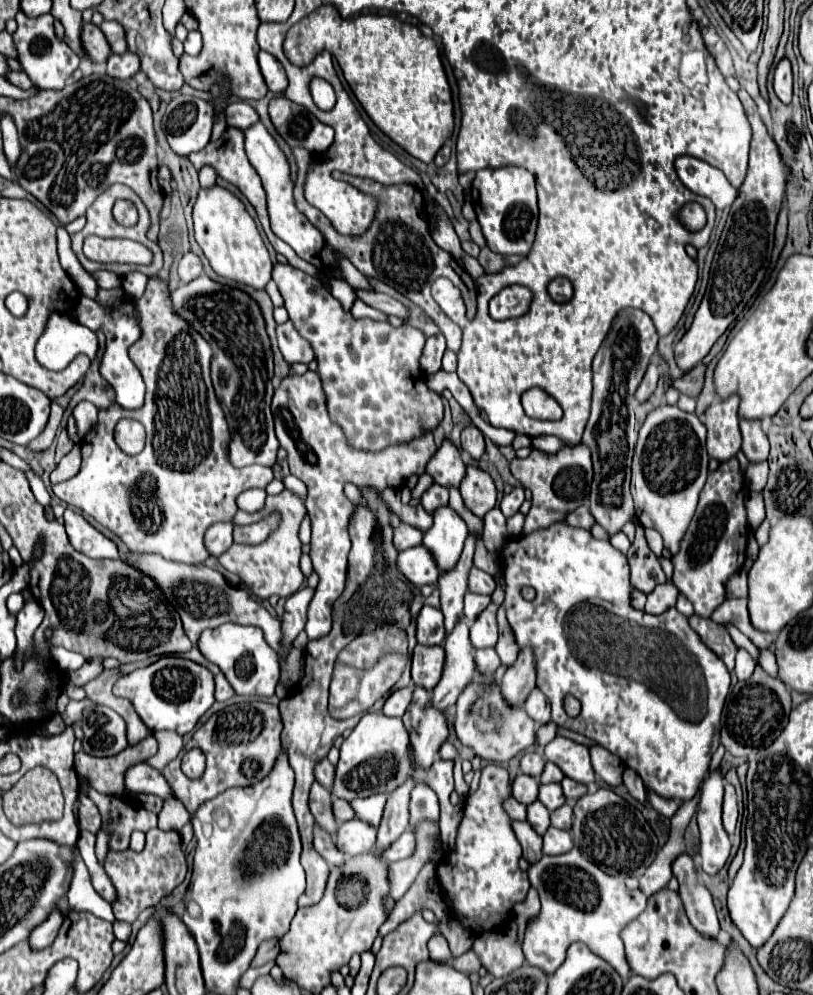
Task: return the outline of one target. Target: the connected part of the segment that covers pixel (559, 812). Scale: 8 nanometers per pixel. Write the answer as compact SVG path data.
M566 803L562 807L558 807L556 811L552 811L552 825L564 831L570 831L570 825L574 821L574 813L572 813L572 805Z

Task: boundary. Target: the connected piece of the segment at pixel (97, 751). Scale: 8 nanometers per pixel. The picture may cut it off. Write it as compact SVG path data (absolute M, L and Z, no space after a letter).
M104 705L86 707L82 715L82 729L84 729L82 747L88 755L110 757L118 755L128 747L126 723L110 707Z

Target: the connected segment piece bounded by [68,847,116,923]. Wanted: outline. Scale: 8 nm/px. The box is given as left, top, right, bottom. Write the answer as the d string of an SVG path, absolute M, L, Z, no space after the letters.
M74 847L74 851L72 851L72 881L70 881L70 889L68 889L68 899L70 899L70 907L74 911L94 913L96 917L100 917L108 923L116 921L112 907L94 891L88 869L84 865L84 859L82 859L78 847Z

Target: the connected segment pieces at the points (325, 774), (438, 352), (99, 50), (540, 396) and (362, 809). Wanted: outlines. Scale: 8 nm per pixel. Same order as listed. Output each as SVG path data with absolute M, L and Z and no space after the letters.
M322 759L322 761L316 765L316 781L318 781L320 785L324 785L326 789L332 789L334 773L336 773L336 767L334 767L328 759Z
M442 335L428 337L426 345L424 345L424 351L422 351L422 357L420 357L422 373L430 375L430 373L440 371L440 361L442 361L444 351L446 351L446 341L444 341Z
M84 23L82 43L84 43L84 49L86 49L92 63L108 61L112 49L110 49L110 43L106 43L106 37L104 37L104 33L102 33L102 29L98 25Z
M532 387L522 395L522 407L526 415L532 419L556 421L562 417L562 407L556 403L554 397L550 397L540 387Z
M370 795L366 799L354 799L350 805L356 811L358 819L368 821L370 825L378 827L380 819L382 819L382 811L384 811L384 803L386 803L386 795Z

